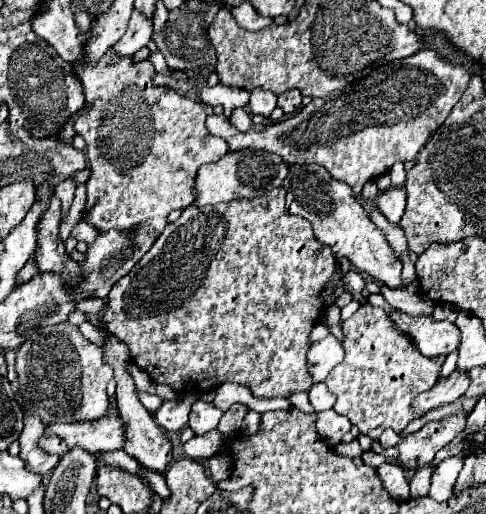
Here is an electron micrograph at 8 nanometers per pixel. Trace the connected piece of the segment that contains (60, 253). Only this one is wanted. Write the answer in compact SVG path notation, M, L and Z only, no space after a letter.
M52 199L44 219L40 221L40 239L36 247L38 267L40 271L50 271L64 275L68 279L68 287L80 287L80 267L78 263L66 253L64 241L58 237L58 227L62 221L60 213L60 199Z

